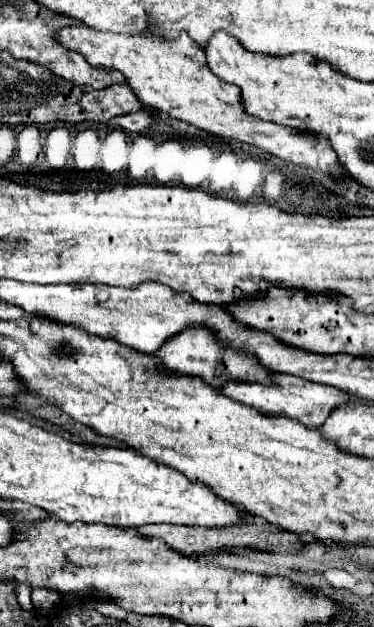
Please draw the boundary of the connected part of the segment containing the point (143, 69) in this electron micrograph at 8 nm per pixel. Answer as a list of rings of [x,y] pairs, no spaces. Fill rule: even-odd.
[[[68,26],[60,32],[60,42],[68,50],[80,52],[92,66],[120,70],[126,76],[126,82],[136,94],[136,98],[146,108],[152,106],[208,134],[234,138],[238,142],[250,144],[254,148],[274,154],[284,162],[302,164],[310,170],[324,172],[334,178],[346,176],[346,170],[338,162],[334,148],[330,146],[330,142],[326,142],[326,138],[306,132],[296,132],[286,126],[264,122],[260,118],[254,118],[252,114],[246,114],[238,86],[226,84],[208,68],[204,50],[196,46],[188,34],[180,34],[178,40],[166,42],[158,36],[140,38],[140,36],[114,34],[114,32],[98,32],[88,26]]]

